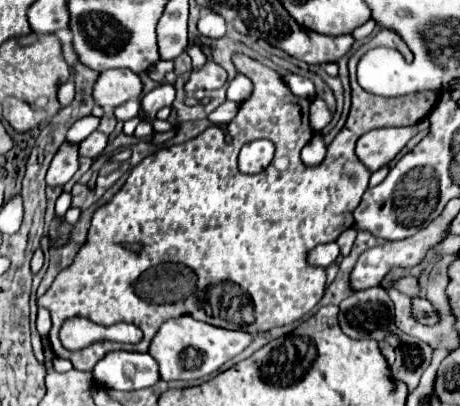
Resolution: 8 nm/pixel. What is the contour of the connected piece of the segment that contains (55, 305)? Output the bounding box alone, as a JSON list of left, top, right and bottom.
[37,30,437,372]

